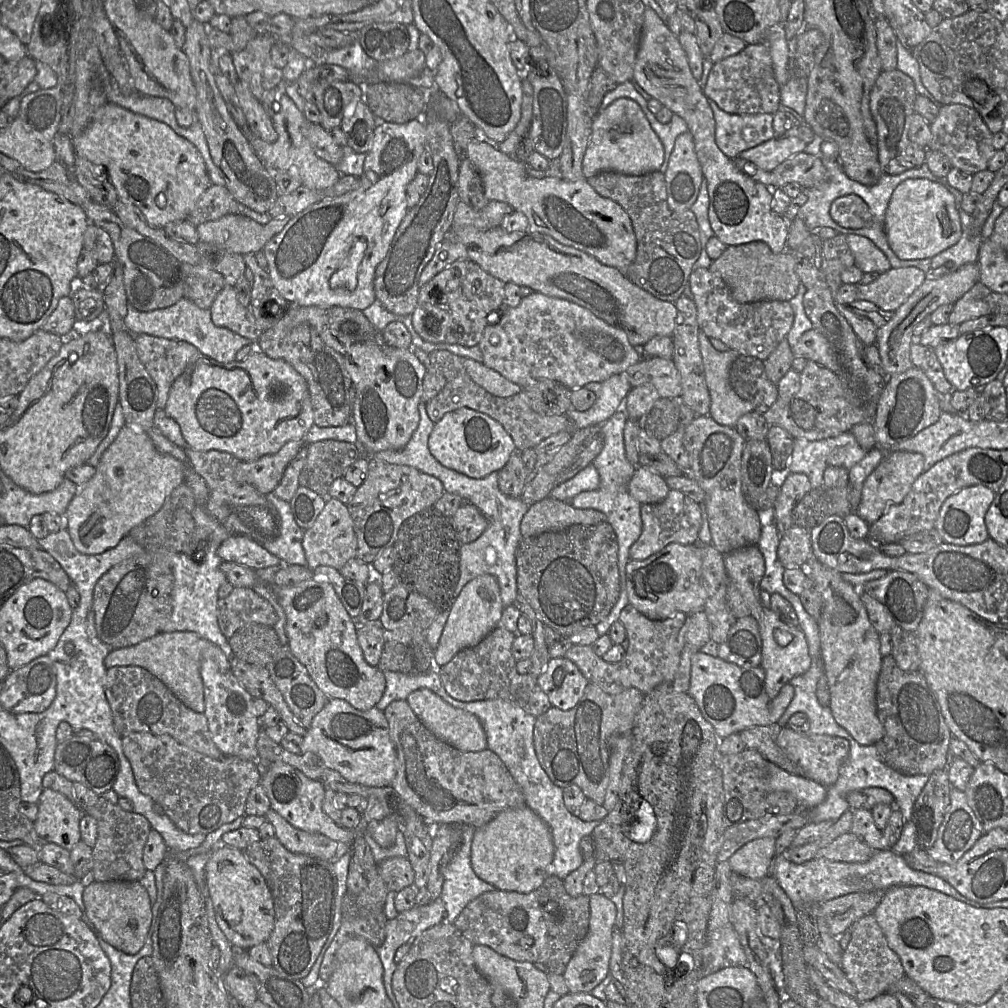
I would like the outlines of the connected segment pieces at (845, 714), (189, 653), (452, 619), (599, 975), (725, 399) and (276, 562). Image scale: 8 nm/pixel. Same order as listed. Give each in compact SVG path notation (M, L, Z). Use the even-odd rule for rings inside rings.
M814 557L810 558L806 570L822 596L821 614L817 623L832 714L856 742L863 746L873 745L884 736L876 707L877 681L883 658L880 634L869 620L859 589Z
M193 631L159 633L140 643L112 650L104 659L106 669L121 666L138 666L146 669L173 693L185 706L197 713L204 713L204 686L200 673L203 660L212 659L222 672L231 671L230 658L222 649Z
M484 574L468 582L455 603L434 652L435 668L446 665L461 650L478 645L498 626L503 614L500 587L495 576Z
M599 893L589 896L589 907L588 932L578 945L563 973L567 987L571 993L590 993L609 974L616 907L609 898Z
M700 330L698 341L711 398L709 415L720 425L735 427L741 416L754 410L753 405L741 399L730 384L730 369L740 354L732 349L724 352L714 349Z
M232 534L217 549L217 555L226 562L234 562L254 570L288 565L260 543L243 534Z

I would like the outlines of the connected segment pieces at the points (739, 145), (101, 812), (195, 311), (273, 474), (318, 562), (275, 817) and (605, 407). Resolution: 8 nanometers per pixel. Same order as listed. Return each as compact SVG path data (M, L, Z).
M711 100L709 106L715 120L715 142L730 159L776 136L773 114L728 114Z
M100 796L94 806L81 810L97 821L97 839L93 847L94 880L140 881L146 868L143 863L143 849L152 827L149 821L134 811L125 811L118 804L112 804Z
M186 297L175 304L162 309L141 312L127 303L124 327L133 335L148 334L160 338L182 340L194 345L198 351L218 362L227 363L235 360L236 353L252 341L230 329L213 324L210 309L202 309Z
M305 438L290 440L274 454L264 455L250 462L240 461L235 467L234 478L240 483L253 486L263 495L274 493L287 465L304 445Z
M327 497L326 504L314 524L304 531L302 546L307 566L314 570L319 566L330 566L340 570L346 562L357 556L357 537L347 504Z
M270 809L267 821L275 829L275 837L290 852L334 861L339 843L319 833L308 833L292 826L281 815Z
M616 374L602 382L588 383L584 388L595 394L594 404L583 412L570 408L565 413L577 429L601 426L614 413L622 409L632 387L625 375Z

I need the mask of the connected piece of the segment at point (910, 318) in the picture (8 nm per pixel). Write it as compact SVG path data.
M977 262L965 264L938 279L925 279L906 302L894 312L889 321L878 328L876 345L887 376L903 373L914 366L910 357L914 328L941 305L956 303L979 279L980 270Z

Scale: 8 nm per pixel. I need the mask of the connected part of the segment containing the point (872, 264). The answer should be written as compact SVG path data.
M849 234L846 241L854 257L854 263L863 273L882 274L891 268L884 253L868 238Z

